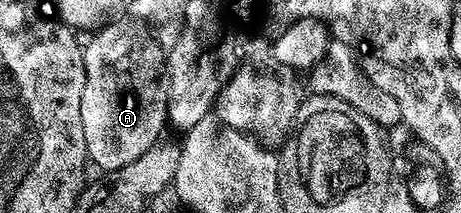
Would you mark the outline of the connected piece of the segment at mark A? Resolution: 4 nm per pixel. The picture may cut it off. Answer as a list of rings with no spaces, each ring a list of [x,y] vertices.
[[[131,17],[128,23],[112,21],[103,24],[90,36],[83,47],[83,64],[85,65],[85,93],[81,93],[81,129],[85,133],[87,157],[96,163],[100,172],[116,171],[129,161],[137,161],[155,144],[159,129],[167,120],[167,93],[164,80],[159,79],[159,70],[163,67],[164,48],[160,47],[151,28],[138,18]]]

